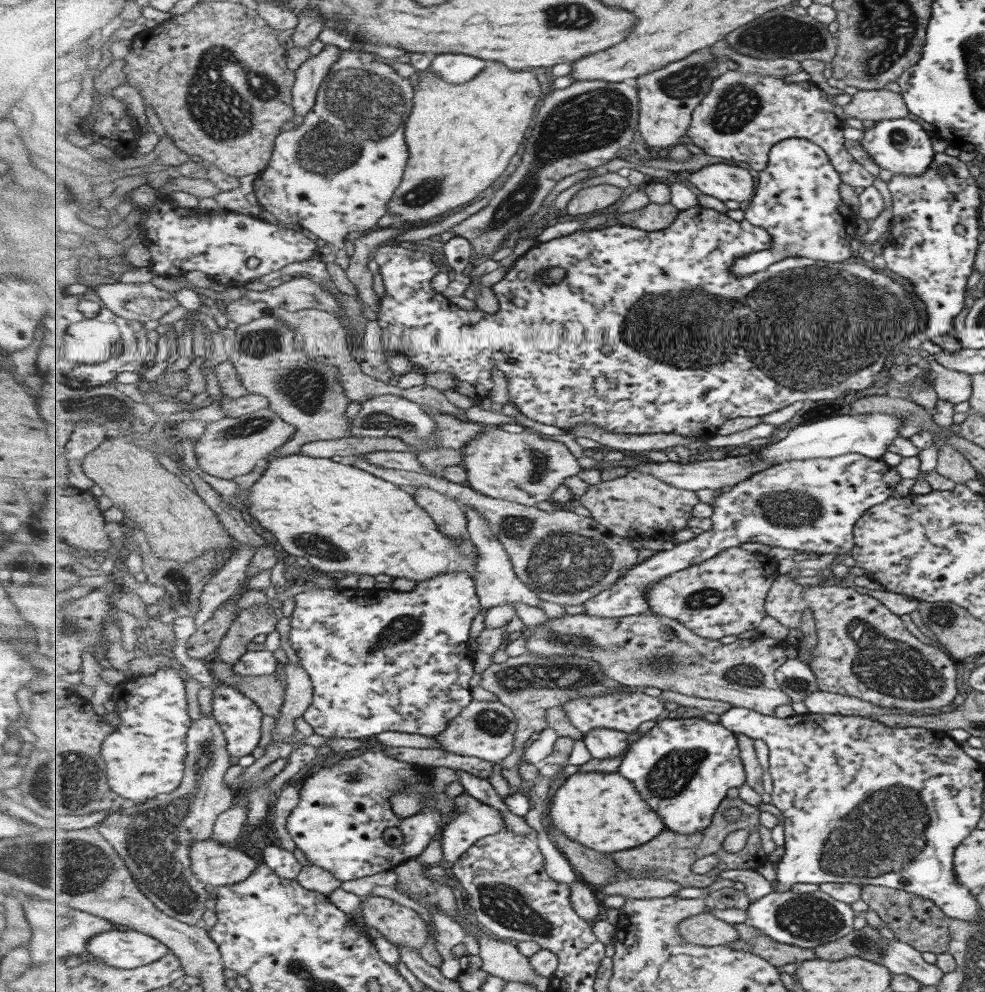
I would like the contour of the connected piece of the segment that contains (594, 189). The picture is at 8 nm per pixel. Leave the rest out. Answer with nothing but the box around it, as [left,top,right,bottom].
[565,184,626,216]

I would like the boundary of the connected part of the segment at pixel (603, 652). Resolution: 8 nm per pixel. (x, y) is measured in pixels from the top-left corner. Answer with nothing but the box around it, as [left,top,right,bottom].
[521,614,793,716]

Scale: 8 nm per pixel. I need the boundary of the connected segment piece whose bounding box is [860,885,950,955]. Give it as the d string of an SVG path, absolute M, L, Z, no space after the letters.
M861 885L860 899L887 924L887 928L894 932L898 942L911 946L919 953L930 952L934 955L947 953L950 918L943 914L933 901L904 890L873 885Z

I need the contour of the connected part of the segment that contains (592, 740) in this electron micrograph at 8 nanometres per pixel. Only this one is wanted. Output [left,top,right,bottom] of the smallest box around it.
[584,728,630,759]

